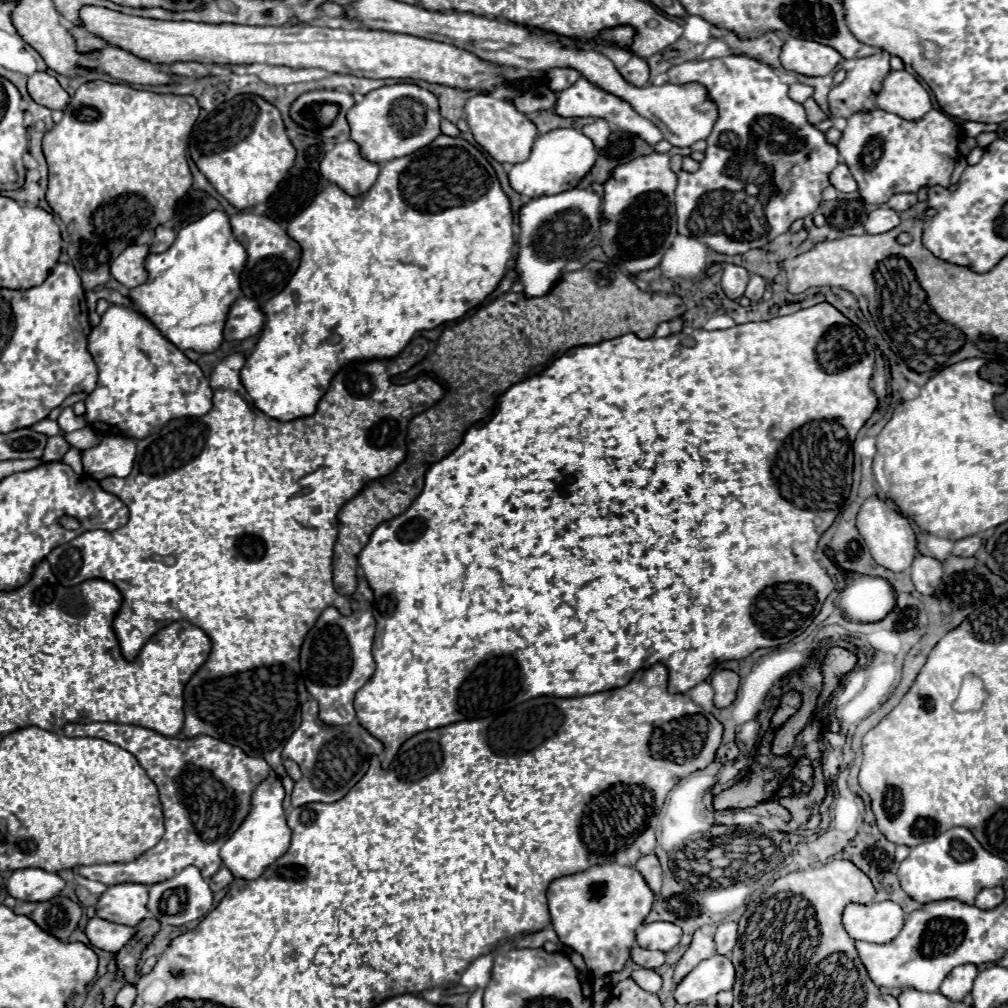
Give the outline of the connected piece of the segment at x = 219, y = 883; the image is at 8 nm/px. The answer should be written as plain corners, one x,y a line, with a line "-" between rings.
222,867
212,879
210,879
210,889
214,891
214,893
218,893
218,891
222,891
224,887
228,887
230,883
232,883
232,873
226,869
226,867

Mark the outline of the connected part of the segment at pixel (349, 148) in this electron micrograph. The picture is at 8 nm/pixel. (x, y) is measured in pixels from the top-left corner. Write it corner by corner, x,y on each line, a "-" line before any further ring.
344,141
336,143
334,149
324,155
320,161
320,173
344,193
360,197
376,183
380,167
376,163
364,161
354,141

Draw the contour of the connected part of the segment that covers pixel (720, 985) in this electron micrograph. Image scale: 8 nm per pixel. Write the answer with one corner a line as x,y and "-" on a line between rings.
724,955
704,959
680,983
674,985
674,1001
680,1005
694,1001
712,1001
716,993
732,989
734,965

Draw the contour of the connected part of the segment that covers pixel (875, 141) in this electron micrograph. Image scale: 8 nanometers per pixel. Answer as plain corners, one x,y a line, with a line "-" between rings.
874,109
872,113
856,113
856,117
848,119
846,129
842,131
842,139
836,145
838,153
844,157
852,177
858,183
858,191
866,203
884,205
896,193
918,193
924,187
948,187
950,175
954,171
958,159
958,143
962,139
960,127
942,111
932,109
920,121
906,121
894,113

